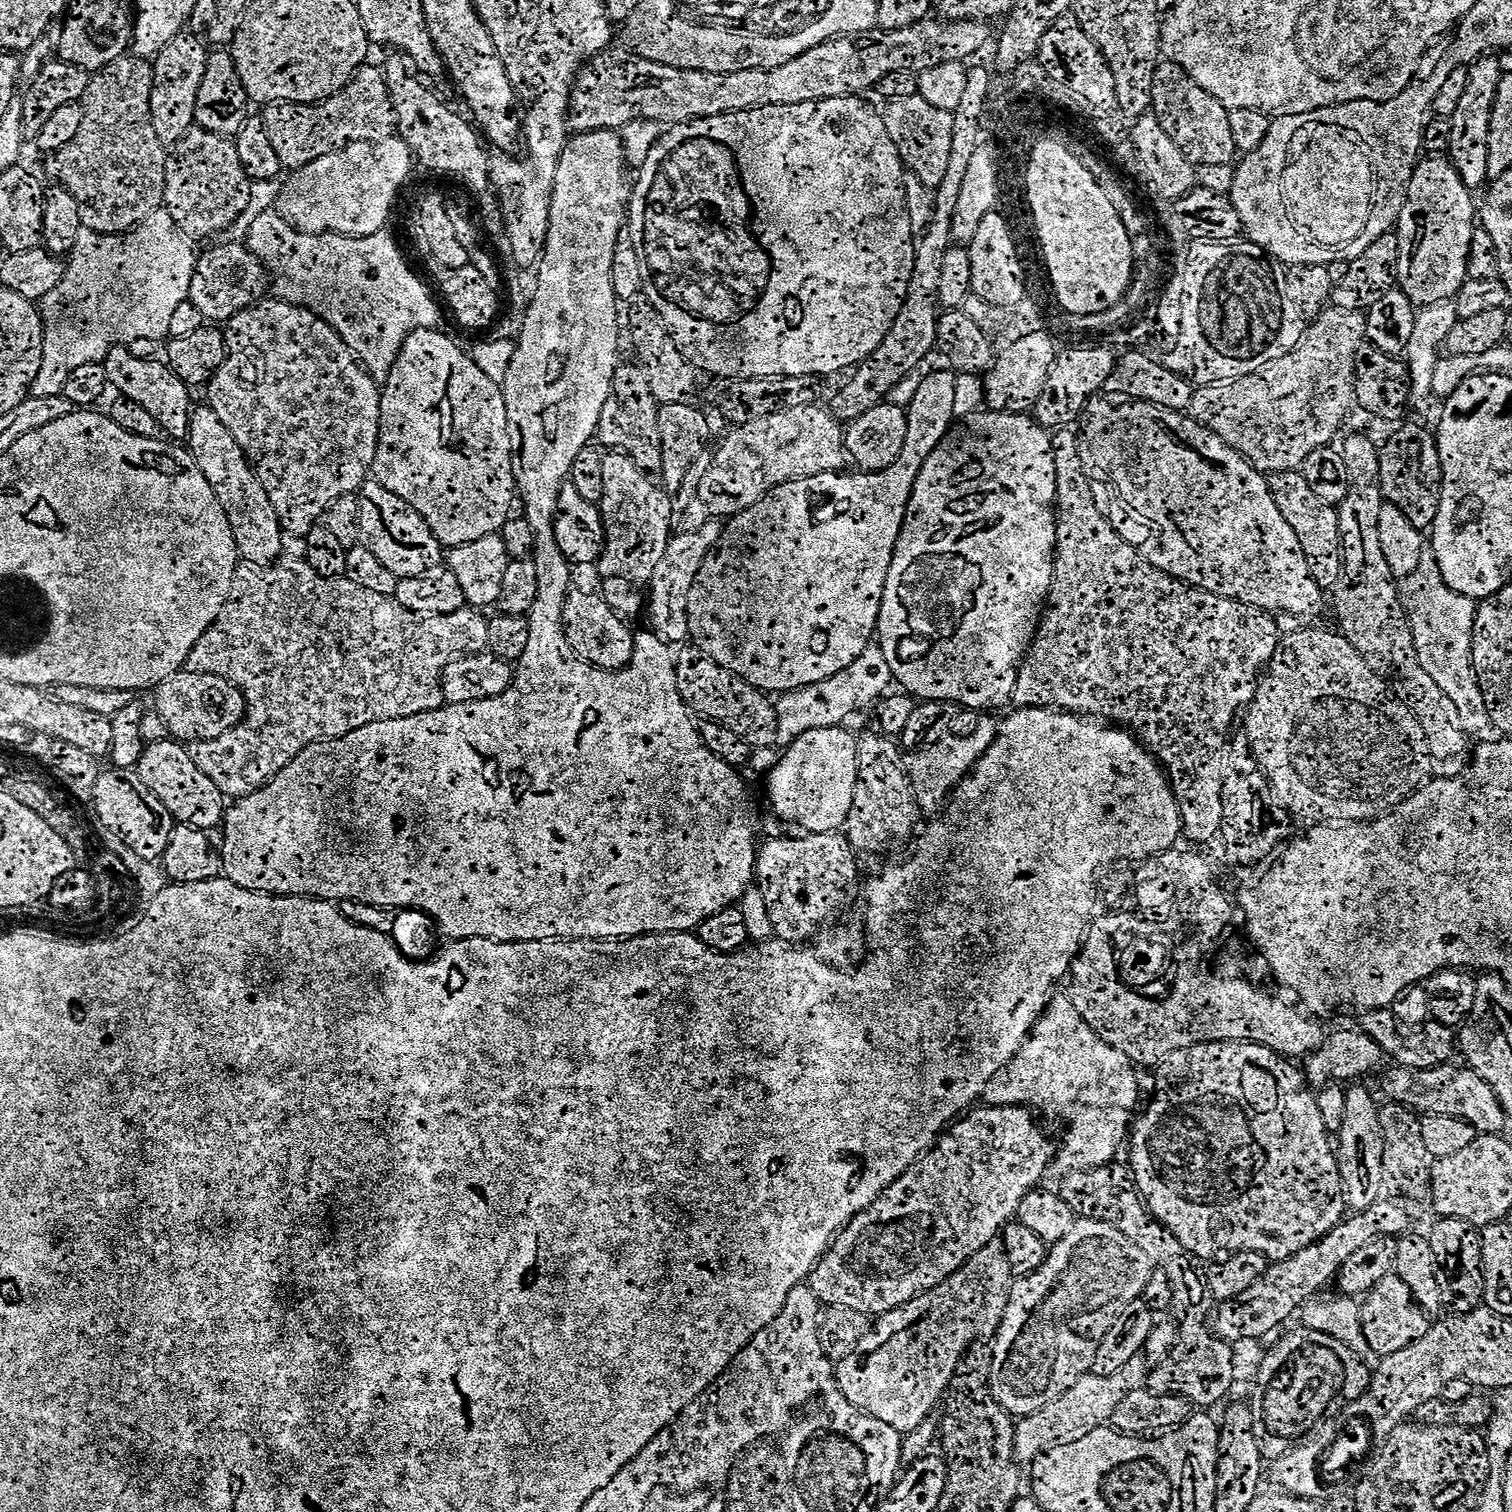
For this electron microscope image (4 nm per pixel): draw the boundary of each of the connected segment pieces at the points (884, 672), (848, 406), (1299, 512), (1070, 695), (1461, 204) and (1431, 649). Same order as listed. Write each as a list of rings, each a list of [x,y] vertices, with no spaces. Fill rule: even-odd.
[[[869,642],[858,654],[858,658],[854,658],[854,662],[850,662],[850,666],[846,666],[844,670],[838,670],[838,674],[805,688],[785,692],[775,701],[776,744],[787,746],[810,730],[843,725],[843,720],[854,715],[859,708],[864,708],[867,704],[868,707],[875,705],[876,701],[889,691],[888,684],[892,683],[892,671],[890,666],[886,666],[886,654],[882,654],[879,643]]]
[[[972,148],[954,150],[950,154],[950,166],[946,166],[946,178],[934,189],[932,213],[926,230],[915,233],[916,257],[912,281],[908,287],[908,297],[904,300],[898,318],[890,326],[886,338],[882,338],[882,346],[874,350],[847,377],[848,381],[836,392],[836,397],[830,403],[830,411],[837,420],[851,422],[866,414],[868,408],[881,403],[884,396],[895,384],[904,380],[904,375],[927,354],[936,348],[936,322],[938,319],[938,277],[942,274],[942,258],[948,247],[953,243],[951,236],[951,218],[958,203],[958,196],[962,189],[966,170],[969,169],[970,158],[974,152]]]
[[[1299,471],[1274,472],[1267,477],[1267,481],[1274,506],[1282,510],[1282,518],[1286,518],[1290,530],[1294,530],[1314,582],[1322,590],[1335,589],[1336,579],[1340,577],[1340,531],[1336,508],[1321,502],[1310,491],[1310,486],[1306,486],[1306,478],[1302,478]]]
[[[1065,426],[1059,430],[1051,433],[1052,438],[1052,454],[1054,458],[1054,474],[1056,475],[1056,503],[1054,505],[1056,509],[1056,551],[1054,553],[1054,563],[1052,565],[1052,585],[1048,591],[1048,599],[1042,608],[1042,615],[1038,620],[1038,627],[1036,629],[1036,635],[1032,637],[1031,644],[1028,645],[1028,650],[1024,654],[1023,660],[1020,661],[1020,667],[1016,673],[1016,681],[1014,682],[1014,690],[1012,691],[1011,703],[1016,708],[1046,708],[1049,706],[1055,706],[1057,709],[1074,712],[1078,716],[1087,716],[1089,718],[1095,718],[1101,722],[1111,722],[1113,725],[1119,726],[1132,733],[1153,756],[1156,757],[1161,769],[1166,773],[1167,781],[1170,785],[1172,795],[1176,799],[1176,804],[1180,808],[1180,819],[1182,821],[1182,836],[1183,839],[1189,845],[1200,846],[1198,844],[1204,844],[1207,840],[1216,840],[1220,835],[1220,823],[1222,822],[1222,802],[1220,801],[1220,795],[1222,794],[1222,782],[1220,781],[1220,773],[1222,771],[1222,757],[1226,752],[1226,739],[1224,735],[1228,732],[1228,727],[1232,724],[1232,719],[1236,716],[1236,711],[1243,709],[1245,705],[1252,699],[1252,693],[1254,691],[1254,685],[1258,680],[1258,673],[1267,665],[1269,658],[1274,654],[1277,644],[1280,643],[1282,635],[1281,629],[1276,629],[1276,624],[1271,615],[1265,612],[1262,608],[1252,608],[1249,604],[1242,604],[1238,600],[1227,600],[1225,596],[1216,596],[1213,592],[1207,592],[1201,588],[1193,588],[1190,584],[1185,584],[1183,580],[1177,580],[1176,577],[1168,575],[1166,572],[1159,572],[1149,560],[1145,560],[1144,557],[1139,556],[1136,553],[1136,548],[1130,546],[1125,542],[1122,537],[1112,528],[1112,523],[1108,521],[1104,511],[1096,505],[1094,502],[1094,494],[1092,493],[1092,480],[1084,472],[1084,467],[1080,461],[1080,441],[1077,433],[1073,431],[1071,427]]]
[[[1447,158],[1428,159],[1432,160],[1421,159],[1415,170],[1412,171],[1400,218],[1394,228],[1394,235],[1398,242],[1394,280],[1400,291],[1404,293],[1404,297],[1411,300],[1416,306],[1443,304],[1456,297],[1458,290],[1468,279],[1470,238],[1472,229],[1478,220],[1477,205],[1475,203],[1472,205],[1473,193],[1462,182],[1458,170],[1454,170],[1451,160]]]
[[[1428,550],[1422,554],[1418,568],[1399,581],[1398,591],[1422,670],[1426,670],[1426,674],[1430,674],[1444,691],[1445,701],[1458,713],[1459,727],[1475,738],[1488,724],[1476,677],[1472,675],[1472,622],[1476,617],[1477,601],[1446,586],[1436,565],[1436,557]]]

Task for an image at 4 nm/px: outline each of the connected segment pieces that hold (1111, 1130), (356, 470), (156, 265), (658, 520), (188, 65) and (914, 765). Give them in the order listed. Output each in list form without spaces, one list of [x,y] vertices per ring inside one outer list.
[[[1053,999],[1037,1017],[1035,1027],[1017,1049],[1016,1056],[1004,1067],[1003,1072],[992,1077],[992,1081],[984,1087],[982,1100],[993,1108],[1031,1108],[1037,1113],[1045,1112],[1052,1120],[1061,1120],[1065,1124],[1064,1141],[1061,1144],[1059,1141],[1055,1149],[1054,1168],[1060,1174],[1081,1172],[1101,1168],[1103,1164],[1113,1163],[1117,1159],[1116,1151],[1123,1140],[1125,1143],[1126,1133],[1134,1120],[1132,1111],[1140,1096],[1140,1084],[1136,1081],[1135,1071],[1137,1069],[1132,1060],[1102,1042],[1102,1038],[1098,1038],[1098,1034],[1086,1026],[1082,1014],[1078,1014],[1078,1010],[1074,1010],[1067,999]]]
[[[264,298],[253,304],[251,308],[239,312],[234,319],[227,321],[224,342],[228,347],[228,359],[222,362],[214,378],[206,385],[207,407],[212,408],[214,414],[218,414],[222,426],[226,426],[226,430],[234,436],[234,442],[238,442],[238,446],[243,450],[245,458],[256,472],[258,482],[262,482],[262,490],[266,490],[266,498],[270,498],[270,506],[274,506],[274,514],[280,519],[281,529],[289,537],[303,538],[310,529],[317,527],[318,521],[334,501],[343,496],[353,495],[360,485],[369,479],[372,464],[376,460],[376,447],[380,437],[381,385],[366,371],[364,365],[350,350],[350,346],[342,342],[342,338],[325,320],[314,315],[309,308],[288,304],[285,300]]]
[[[167,210],[150,213],[132,231],[118,236],[99,236],[97,232],[80,231],[76,245],[67,257],[62,282],[58,282],[56,289],[42,302],[42,370],[38,370],[38,378],[34,378],[31,395],[38,398],[61,395],[66,378],[70,378],[78,366],[101,363],[111,348],[131,345],[131,340],[164,342],[169,339],[170,317],[177,306],[187,301],[197,261],[195,255],[180,256],[179,250],[172,248],[175,235],[177,233]]]
[[[619,454],[604,456],[602,490],[604,497],[600,499],[598,507],[600,517],[604,519],[604,547],[600,553],[598,569],[604,578],[628,578],[643,560],[651,561],[658,550],[667,546],[670,539],[669,497],[665,489],[650,478],[649,473],[638,470],[629,456]]]
[[[181,34],[175,36],[154,58],[150,114],[154,134],[158,134],[160,143],[165,146],[179,144],[180,139],[195,125],[194,106],[202,74],[206,72],[208,54],[209,49],[199,35]]]
[[[981,715],[978,730],[969,736],[954,736],[945,734],[936,744],[927,744],[924,748],[915,749],[912,756],[906,760],[906,777],[911,785],[912,793],[916,795],[916,806],[921,813],[941,811],[942,805],[949,799],[956,785],[971,772],[977,761],[984,756],[988,747],[996,737],[997,721],[991,720],[991,715]]]

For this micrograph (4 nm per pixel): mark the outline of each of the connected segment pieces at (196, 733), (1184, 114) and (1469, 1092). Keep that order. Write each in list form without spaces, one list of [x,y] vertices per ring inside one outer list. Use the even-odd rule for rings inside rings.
[[[181,670],[170,674],[154,689],[156,704],[154,710],[168,728],[168,735],[185,745],[197,740],[213,740],[226,734],[244,720],[244,696],[239,688],[221,676],[211,676],[205,672]]]
[[[1160,62],[1152,69],[1152,103],[1151,111],[1157,122],[1170,134],[1174,146],[1186,154],[1186,158],[1195,166],[1222,166],[1232,164],[1238,153],[1234,138],[1230,134],[1229,109],[1224,107],[1214,94],[1202,90],[1194,78],[1180,64]]]
[[[1392,1066],[1392,1069],[1384,1076],[1384,1092],[1387,1099],[1394,1104],[1402,1104],[1405,1108],[1411,1108],[1417,1114],[1429,1116],[1430,1114],[1450,1114],[1461,1116],[1470,1126],[1474,1126],[1480,1134],[1500,1134],[1505,1130],[1506,1121],[1504,1111],[1494,1094],[1492,1087],[1484,1081],[1477,1072],[1473,1072],[1467,1066],[1460,1068],[1448,1068],[1452,1066],[1441,1066],[1438,1068],[1401,1068]]]

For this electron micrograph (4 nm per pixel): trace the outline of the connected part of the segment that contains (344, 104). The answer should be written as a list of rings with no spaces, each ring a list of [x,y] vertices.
[[[365,66],[357,70],[356,75],[345,88],[334,94],[329,100],[321,100],[318,104],[269,104],[263,109],[266,134],[270,134],[270,143],[280,159],[280,167],[284,170],[299,170],[310,166],[310,162],[318,162],[318,158],[326,158],[326,154],[334,154],[351,144],[379,140],[391,140],[397,135],[396,111],[390,98],[390,90],[384,81],[384,73],[379,67]]]

